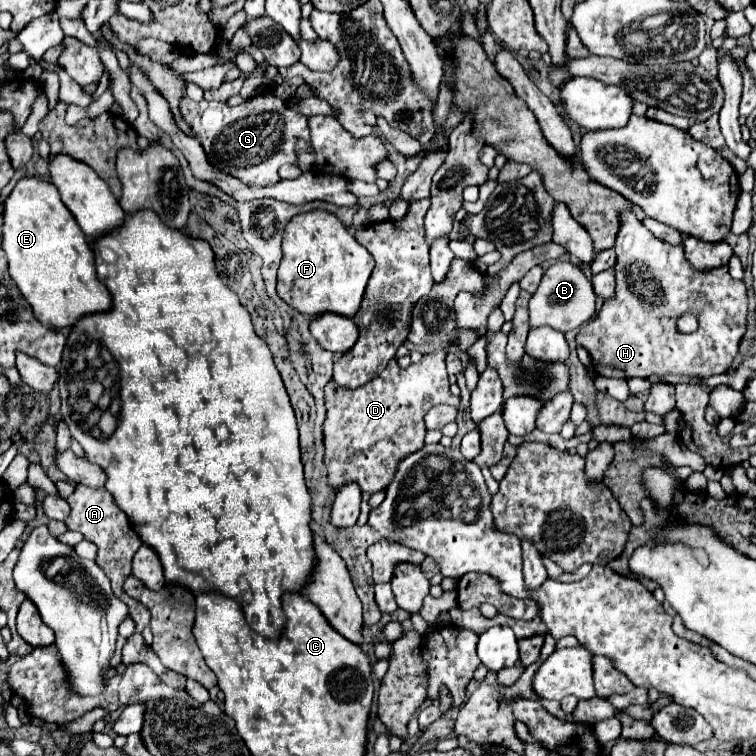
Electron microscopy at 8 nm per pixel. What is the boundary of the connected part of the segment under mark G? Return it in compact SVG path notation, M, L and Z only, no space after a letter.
M264 90L234 108L220 102L194 102L184 98L180 100L180 114L194 134L200 136L202 148L212 166L228 170L232 176L254 186L276 184L280 180L278 168L282 164L296 164L296 140L304 138L310 142L308 118L298 110L292 110L284 100L274 98L270 90Z

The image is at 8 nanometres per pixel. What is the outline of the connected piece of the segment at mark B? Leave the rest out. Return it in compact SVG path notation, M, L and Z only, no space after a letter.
M554 262L542 276L542 282L536 290L536 294L530 298L530 326L552 326L554 330L568 332L574 328L580 328L584 322L588 322L596 308L594 308L596 294L592 290L590 280L584 276L584 272L570 264L570 262Z

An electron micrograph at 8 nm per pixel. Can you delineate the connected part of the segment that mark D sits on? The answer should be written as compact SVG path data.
M436 348L422 356L420 362L400 368L390 360L380 376L356 390L344 390L334 380L326 386L326 468L328 482L334 488L356 480L364 494L384 490L396 474L396 464L424 446L424 414L438 404L458 406L460 398L452 396L446 372L448 348Z

